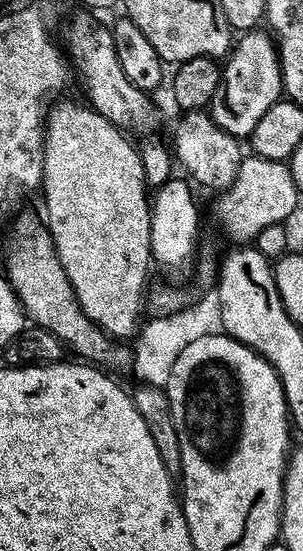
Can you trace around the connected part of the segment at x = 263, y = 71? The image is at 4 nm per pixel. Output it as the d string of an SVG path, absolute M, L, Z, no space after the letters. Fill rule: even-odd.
M247 32L234 43L227 67L221 70L221 89L209 103L209 115L225 133L239 140L246 139L253 132L257 120L261 120L274 102L280 101L284 93L283 71L277 46L260 32Z

